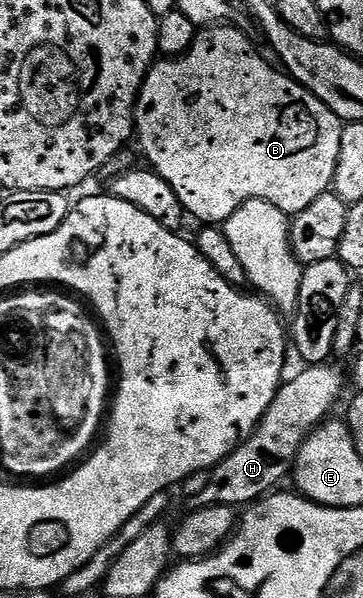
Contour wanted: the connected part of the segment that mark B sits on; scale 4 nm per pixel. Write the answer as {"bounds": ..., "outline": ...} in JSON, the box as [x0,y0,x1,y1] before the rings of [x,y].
{"bounds":[134,22,345,225],"outline":[[[220,22],[214,26],[204,27],[194,33],[191,47],[186,52],[176,55],[174,58],[159,58],[147,71],[143,79],[143,85],[139,91],[139,99],[135,101],[135,130],[134,139],[139,139],[139,148],[143,156],[148,160],[150,171],[156,172],[169,186],[173,186],[173,194],[181,198],[184,213],[196,216],[203,220],[204,225],[222,225],[241,205],[250,200],[264,200],[281,211],[294,214],[305,210],[305,206],[313,206],[321,194],[325,194],[335,183],[335,171],[341,154],[341,134],[345,127],[344,121],[339,119],[325,102],[321,102],[305,86],[301,86],[280,70],[274,63],[270,64],[261,53],[255,49],[255,44],[239,28],[226,28],[226,23]]]}

